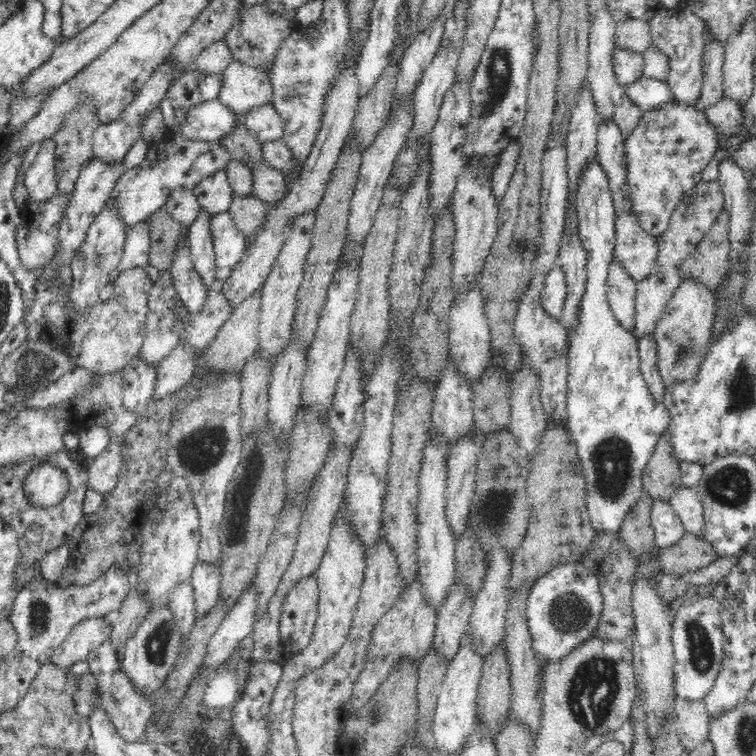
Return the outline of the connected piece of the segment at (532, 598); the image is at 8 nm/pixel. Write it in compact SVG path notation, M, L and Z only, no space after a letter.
M581 563L554 566L548 574L544 574L538 582L534 583L527 598L526 622L532 637L532 648L539 663L546 668L551 662L559 661L570 654L574 647L596 630L603 607L603 596L600 592L598 580L594 575L584 571Z

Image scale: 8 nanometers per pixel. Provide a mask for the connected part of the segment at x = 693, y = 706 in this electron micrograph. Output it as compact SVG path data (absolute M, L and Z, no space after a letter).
M677 697L672 719L680 742L688 752L692 752L709 738L711 718L703 700L692 701Z

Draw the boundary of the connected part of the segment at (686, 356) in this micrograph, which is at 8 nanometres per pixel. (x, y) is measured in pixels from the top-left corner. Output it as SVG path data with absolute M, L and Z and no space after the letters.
M689 278L681 281L658 319L653 335L656 339L658 369L665 387L674 381L694 378L711 347L711 326L715 317L715 297L702 281Z

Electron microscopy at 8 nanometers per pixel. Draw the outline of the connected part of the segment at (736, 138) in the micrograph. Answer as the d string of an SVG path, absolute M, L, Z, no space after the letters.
M724 96L717 104L704 110L708 121L720 135L720 148L738 148L748 138L743 138L743 116L736 102Z

